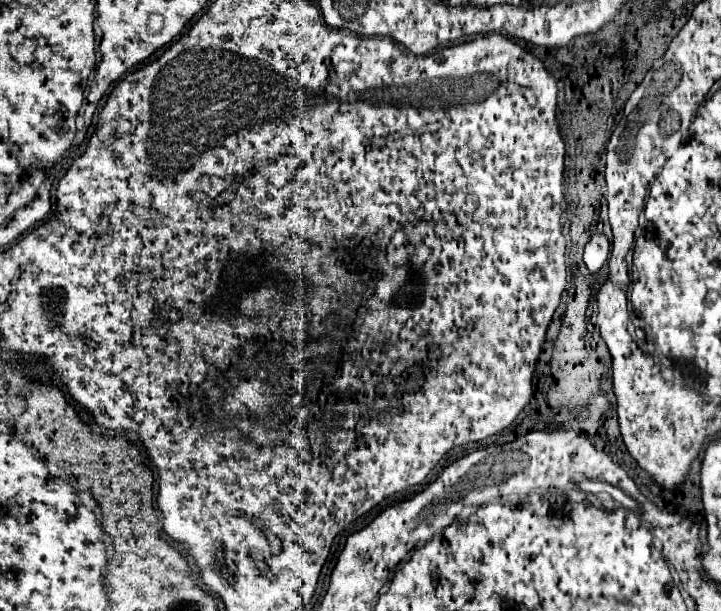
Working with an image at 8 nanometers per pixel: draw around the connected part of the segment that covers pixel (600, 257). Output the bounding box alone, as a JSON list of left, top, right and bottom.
[583,234,609,274]

